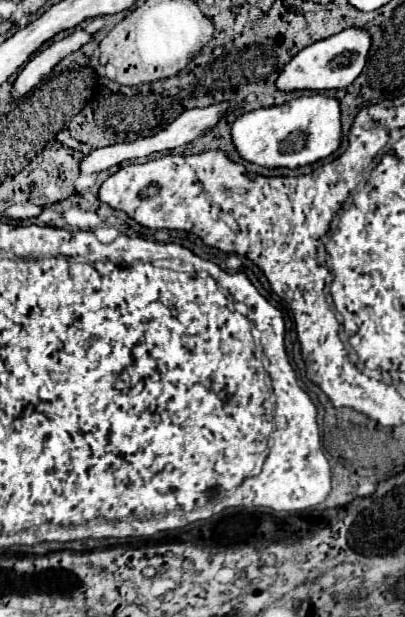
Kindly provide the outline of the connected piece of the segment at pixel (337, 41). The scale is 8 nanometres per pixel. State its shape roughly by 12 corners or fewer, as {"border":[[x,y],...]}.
{"border":[[349,27],[299,51],[277,87],[343,89],[363,71],[367,29]]}

